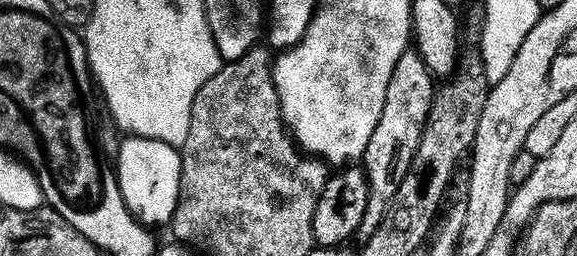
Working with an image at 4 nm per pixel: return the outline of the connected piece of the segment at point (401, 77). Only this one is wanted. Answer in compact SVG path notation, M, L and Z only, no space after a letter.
M406 48L399 60L395 60L395 72L391 72L391 80L387 80L387 96L383 112L379 116L379 124L375 124L375 132L371 132L371 140L367 140L367 148L363 155L363 169L369 181L369 195L367 210L363 212L363 220L357 228L358 239L369 238L371 232L379 228L379 220L383 220L389 201L393 199L395 192L399 192L399 184L403 184L407 168L411 168L415 148L431 112L434 93L434 75L429 73L427 64L417 54L416 49Z

